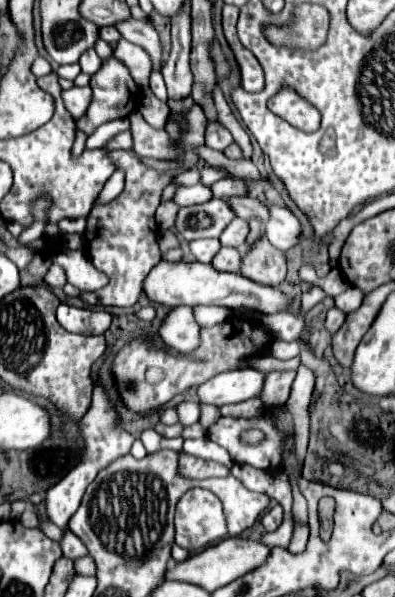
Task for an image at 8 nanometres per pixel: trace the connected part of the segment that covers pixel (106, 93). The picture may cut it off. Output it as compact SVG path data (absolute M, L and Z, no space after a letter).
M109 58L103 62L101 70L97 74L91 76L89 82L91 90L93 90L93 100L85 112L83 118L77 120L77 128L81 128L85 134L91 134L97 126L115 120L115 118L125 118L129 116L135 108L137 108L137 100L139 100L139 86L135 84L135 80L131 78L131 74L127 72L127 66L121 64L115 58Z

